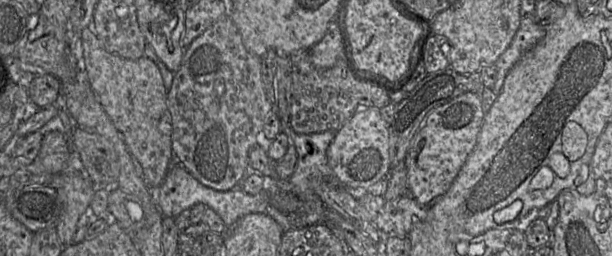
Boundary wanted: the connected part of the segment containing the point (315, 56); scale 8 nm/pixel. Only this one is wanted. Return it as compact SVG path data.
M335 20L329 22L325 36L310 49L310 55L313 64L319 68L329 69L339 59L344 61L342 40Z

